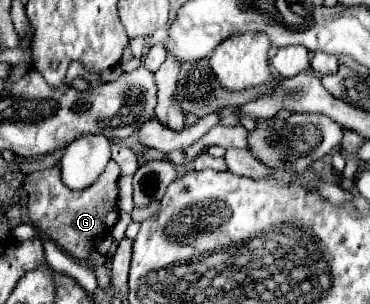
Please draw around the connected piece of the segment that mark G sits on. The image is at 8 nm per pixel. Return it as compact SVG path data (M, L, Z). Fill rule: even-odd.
M109 161L105 171L87 189L69 189L61 181L61 167L45 171L33 171L25 177L25 189L29 193L29 217L37 229L47 233L67 253L77 259L89 261L97 253L99 241L113 229L119 219L119 175L121 167L117 161Z

